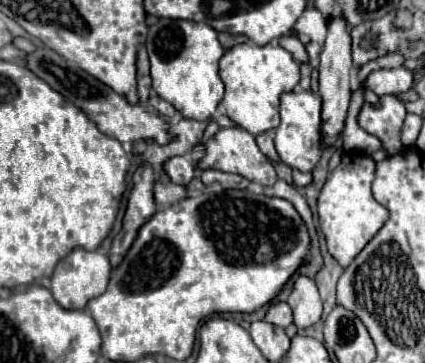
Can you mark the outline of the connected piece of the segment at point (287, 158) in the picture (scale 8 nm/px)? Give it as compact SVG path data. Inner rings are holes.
M289 91L281 95L281 125L275 129L275 149L279 159L291 169L313 171L323 147L321 147L321 97L311 91Z

